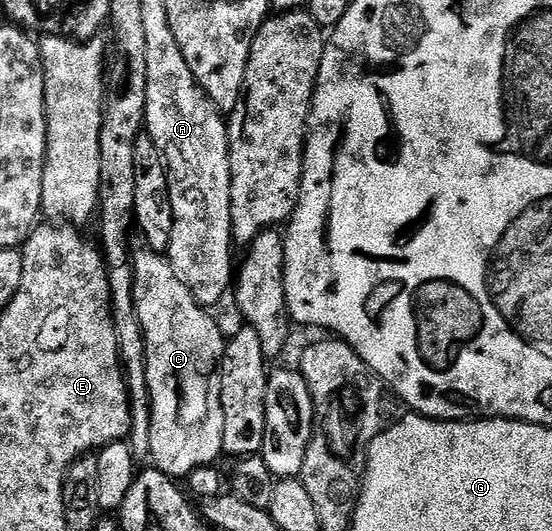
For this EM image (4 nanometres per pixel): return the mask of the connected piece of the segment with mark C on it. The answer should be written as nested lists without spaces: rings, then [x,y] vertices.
[[[148,248],[141,249],[132,254],[133,259],[133,298],[136,301],[137,318],[143,327],[145,336],[145,346],[147,355],[145,356],[145,366],[147,367],[147,387],[149,388],[149,398],[153,414],[151,415],[151,461],[156,468],[162,469],[174,479],[185,479],[191,471],[212,466],[217,456],[222,456],[225,444],[223,443],[223,403],[221,402],[221,374],[225,359],[225,347],[227,344],[226,334],[221,334],[221,329],[217,326],[217,321],[209,317],[210,310],[202,305],[194,295],[188,282],[177,273],[168,256],[161,251],[150,251]]]

